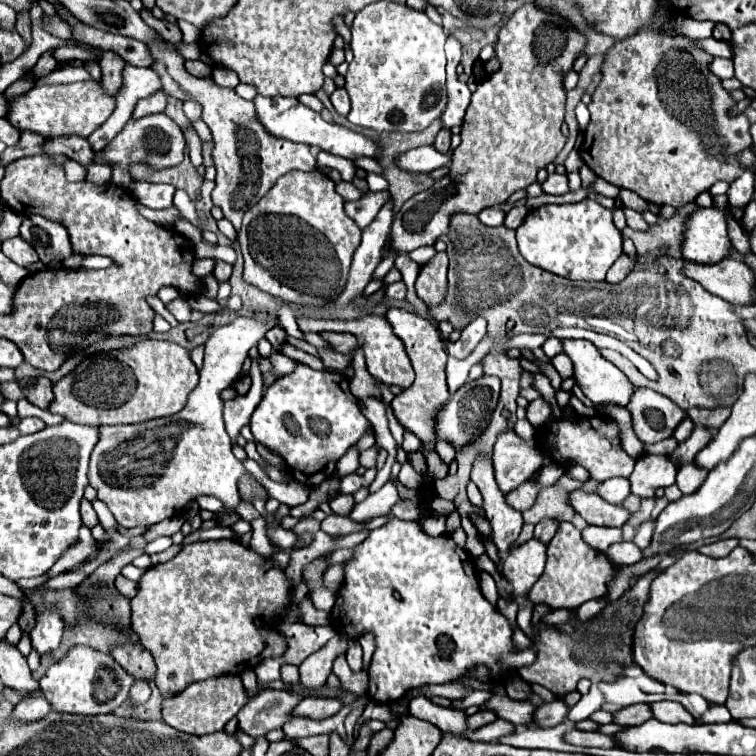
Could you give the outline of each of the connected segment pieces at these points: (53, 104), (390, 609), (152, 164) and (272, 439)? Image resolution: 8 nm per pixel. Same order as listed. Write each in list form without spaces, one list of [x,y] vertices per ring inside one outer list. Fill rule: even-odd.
[[[86,80],[62,86],[40,86],[20,94],[10,102],[6,120],[20,132],[32,130],[34,134],[44,134],[44,138],[58,138],[60,134],[80,134],[80,138],[86,138],[106,122],[112,110],[114,96],[104,94],[96,80]]]
[[[388,516],[388,522],[386,522],[384,526],[372,530],[372,532],[368,534],[368,538],[366,538],[364,542],[360,542],[358,546],[354,546],[352,550],[354,550],[352,560],[344,562],[344,584],[342,584],[340,592],[338,592],[340,596],[336,598],[336,600],[338,600],[338,618],[336,618],[336,604],[334,604],[334,610],[332,610],[332,626],[334,626],[338,632],[346,634],[348,638],[360,638],[362,634],[374,634],[376,650],[374,650],[374,656],[372,656],[372,662],[370,662],[370,668],[368,668],[368,676],[370,676],[368,694],[370,694],[372,700],[386,704],[386,702],[394,702],[394,700],[402,698],[408,690],[420,688],[422,684],[444,684],[444,682],[452,682],[452,680],[456,680],[456,678],[460,678],[466,668],[472,668],[474,664],[486,664],[486,666],[492,670],[492,678],[494,678],[494,680],[500,680],[510,668],[516,668],[516,670],[518,670],[520,666],[528,666],[528,664],[534,662],[536,654],[534,654],[532,648],[526,648],[526,650],[522,650],[522,652],[514,650],[514,644],[512,644],[512,628],[510,628],[508,620],[506,620],[498,610],[494,610],[494,608],[488,604],[488,600],[482,596],[480,586],[478,586],[478,574],[476,574],[476,568],[472,566],[474,560],[472,560],[472,556],[470,556],[464,548],[458,550],[456,542],[452,540],[452,536],[448,536],[448,534],[430,536],[430,534],[426,534],[426,532],[422,530],[422,526],[420,526],[418,520],[404,522],[404,520],[396,518],[396,516]],[[394,590],[400,594],[400,598],[394,598],[394,596],[392,596]]]
[[[164,112],[160,114],[148,114],[144,118],[130,118],[126,126],[118,132],[118,136],[96,156],[104,158],[112,168],[112,184],[120,188],[130,186],[130,166],[132,164],[146,164],[150,170],[164,170],[180,164],[184,160],[184,148],[186,140],[180,130],[180,126],[168,118]]]
[[[296,362],[294,372],[278,378],[262,396],[262,402],[250,418],[250,430],[254,440],[266,448],[278,452],[290,476],[314,488],[334,476],[336,462],[354,446],[372,424],[362,414],[360,402],[350,394],[348,378],[340,372],[312,370],[310,366]]]

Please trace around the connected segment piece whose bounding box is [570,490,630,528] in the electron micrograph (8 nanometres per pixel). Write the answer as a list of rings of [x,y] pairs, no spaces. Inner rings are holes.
[[[574,490],[574,492],[570,492],[570,504],[578,514],[582,514],[582,518],[588,524],[594,524],[594,526],[620,528],[630,518],[628,510],[624,510],[622,506],[604,502],[598,494],[586,494],[586,492]]]

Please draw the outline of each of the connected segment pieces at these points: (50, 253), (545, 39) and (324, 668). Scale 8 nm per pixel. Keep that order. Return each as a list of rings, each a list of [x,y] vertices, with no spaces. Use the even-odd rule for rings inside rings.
[[[26,216],[20,226],[20,236],[36,248],[46,266],[52,264],[52,260],[64,260],[72,256],[68,230],[44,216]]]
[[[528,2],[522,4],[502,26],[498,34],[498,42],[494,46],[496,58],[500,60],[500,70],[496,70],[488,80],[484,80],[476,92],[472,94],[472,102],[466,110],[464,124],[462,124],[462,142],[458,148],[452,150],[450,172],[436,180],[432,188],[412,196],[394,216],[392,222],[392,250],[396,252],[410,252],[426,244],[434,244],[440,236],[448,234],[452,214],[466,212],[478,214],[482,208],[500,206],[504,204],[514,192],[528,188],[536,182],[536,174],[540,168],[548,166],[564,148],[566,136],[562,134],[560,126],[564,120],[564,104],[566,104],[566,90],[562,86],[566,72],[572,70],[574,60],[582,54],[586,46],[586,38],[578,32],[578,40],[568,40],[568,28],[558,26],[560,32],[546,32],[542,36],[542,22],[550,22],[548,10],[542,6]]]
[[[336,634],[326,646],[322,646],[318,652],[310,654],[302,664],[300,664],[300,684],[308,690],[320,688],[326,684],[328,674],[332,672],[332,662],[338,654],[346,652],[348,640],[340,634]]]

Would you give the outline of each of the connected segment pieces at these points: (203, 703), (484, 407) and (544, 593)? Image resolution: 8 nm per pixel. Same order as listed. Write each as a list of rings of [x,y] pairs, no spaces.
[[[216,676],[206,678],[196,684],[190,684],[184,692],[180,692],[176,698],[162,704],[162,718],[172,728],[186,732],[186,734],[212,734],[224,730],[226,722],[230,722],[238,710],[250,700],[248,692],[244,690],[244,684],[238,676]]]
[[[482,376],[478,380],[468,380],[466,384],[462,384],[452,398],[434,414],[434,430],[438,440],[446,440],[448,444],[452,444],[452,448],[456,452],[460,452],[464,446],[472,444],[474,438],[482,436],[482,432],[488,428],[490,422],[490,406],[496,408],[500,396],[500,380],[498,378],[488,378]]]
[[[556,520],[558,522],[558,532],[548,544],[548,558],[546,558],[546,568],[544,574],[538,578],[538,582],[532,586],[528,598],[534,604],[548,604],[550,608],[578,608],[580,604],[592,600],[592,598],[602,598],[606,594],[606,582],[614,574],[614,564],[610,558],[598,550],[592,550],[584,540],[580,538],[580,530],[574,528],[572,522],[566,520]]]

